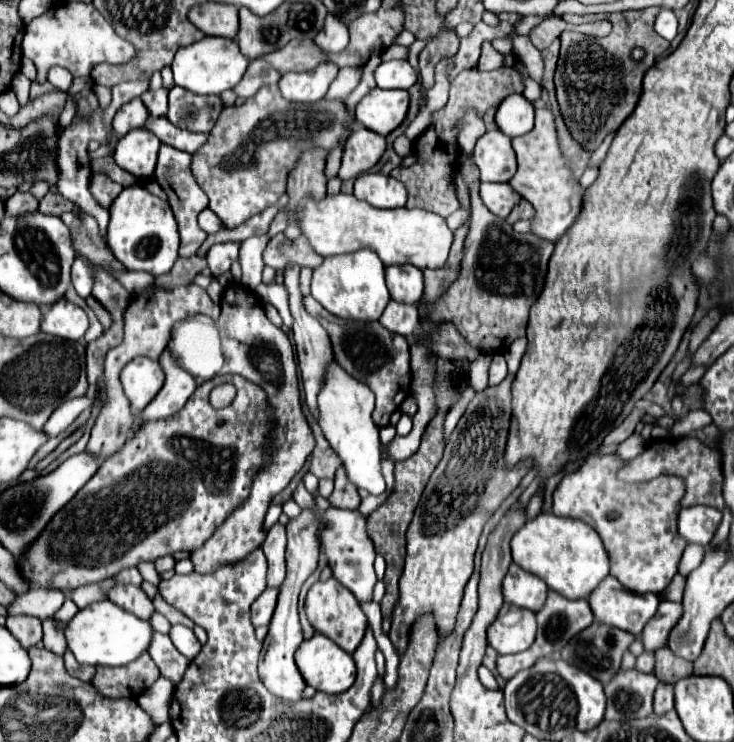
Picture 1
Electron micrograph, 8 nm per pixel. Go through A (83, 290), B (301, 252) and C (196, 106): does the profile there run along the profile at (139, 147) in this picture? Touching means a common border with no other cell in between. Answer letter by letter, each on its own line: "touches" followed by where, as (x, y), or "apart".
A: apart
B: apart
C: apart

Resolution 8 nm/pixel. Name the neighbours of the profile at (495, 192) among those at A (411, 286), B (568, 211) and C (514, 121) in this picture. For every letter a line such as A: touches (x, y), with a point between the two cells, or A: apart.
A: apart
B: touches (515, 189)
C: apart

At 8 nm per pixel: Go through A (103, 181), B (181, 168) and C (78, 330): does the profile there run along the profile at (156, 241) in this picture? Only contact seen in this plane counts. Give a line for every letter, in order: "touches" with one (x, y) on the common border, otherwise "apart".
A: touches (115, 198)
B: touches (176, 225)
C: apart

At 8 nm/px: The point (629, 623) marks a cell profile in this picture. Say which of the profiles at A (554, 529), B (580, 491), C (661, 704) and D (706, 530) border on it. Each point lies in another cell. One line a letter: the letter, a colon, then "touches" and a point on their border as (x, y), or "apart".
A: touches (596, 586)
B: touches (629, 589)
C: apart
D: apart

